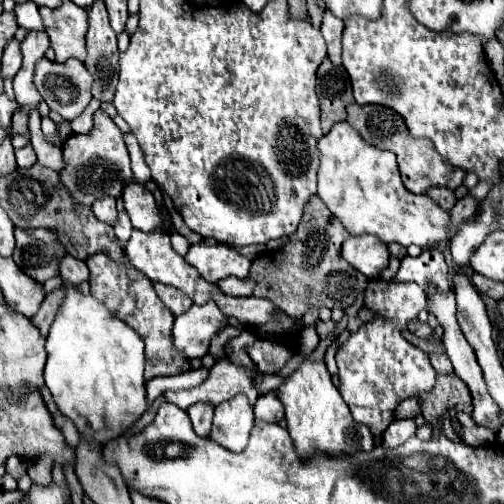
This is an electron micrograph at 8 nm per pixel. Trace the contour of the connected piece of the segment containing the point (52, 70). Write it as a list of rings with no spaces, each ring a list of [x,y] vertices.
[[[41,58],[35,64],[33,84],[39,90],[39,94],[43,96],[43,100],[49,104],[49,108],[55,110],[55,112],[59,112],[65,120],[73,120],[75,116],[79,116],[87,108],[87,104],[91,102],[93,76],[87,72],[87,68],[83,66],[83,62],[77,60],[77,58],[69,58],[63,64],[51,62],[47,58]]]

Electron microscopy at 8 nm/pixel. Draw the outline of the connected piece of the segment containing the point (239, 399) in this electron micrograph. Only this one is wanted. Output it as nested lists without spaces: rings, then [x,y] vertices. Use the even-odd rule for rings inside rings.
[[[235,396],[233,400],[215,406],[215,418],[209,438],[231,452],[243,452],[249,442],[249,432],[253,428],[253,410],[245,396]]]

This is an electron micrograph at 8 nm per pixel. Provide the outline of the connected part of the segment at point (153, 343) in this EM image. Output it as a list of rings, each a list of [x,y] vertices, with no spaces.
[[[93,254],[85,262],[91,270],[91,280],[89,280],[91,296],[97,298],[101,304],[105,304],[113,316],[127,322],[143,338],[145,356],[147,356],[145,378],[151,380],[155,376],[181,374],[191,370],[189,358],[181,356],[173,346],[173,336],[171,336],[173,314],[169,312],[169,308],[165,308],[165,304],[161,304],[161,298],[157,296],[153,282],[143,272],[133,268],[127,258],[123,258],[121,262],[115,262],[105,254]]]

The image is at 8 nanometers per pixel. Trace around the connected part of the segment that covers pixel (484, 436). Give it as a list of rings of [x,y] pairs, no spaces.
[[[475,426],[475,428],[461,428],[457,430],[459,438],[469,444],[469,446],[481,446],[481,444],[491,444],[495,442],[495,432],[483,426]]]

